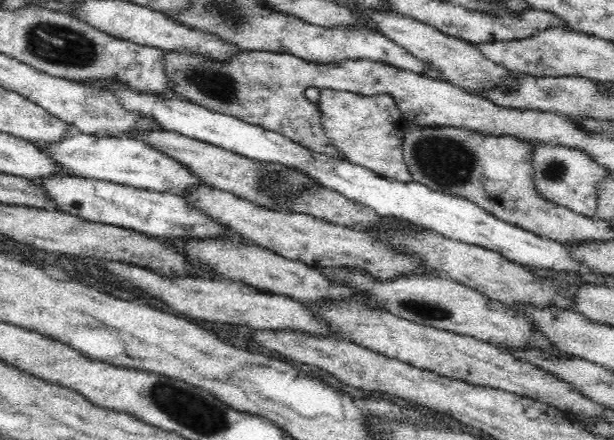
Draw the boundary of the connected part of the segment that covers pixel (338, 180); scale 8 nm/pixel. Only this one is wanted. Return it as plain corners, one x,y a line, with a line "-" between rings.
95,77
87,82
69,80
71,84
82,85
93,92
109,93
119,101
121,108
137,118
154,120
163,130
176,132
189,138
200,140
235,152
235,154
257,162
279,162
287,164
317,179
320,184
332,191
342,194
347,200
355,204
367,206
381,217
389,217
399,221
409,222
411,226
429,229
447,238
459,240
467,244
488,248
498,252
513,263
530,264
540,268
553,268
555,270
576,270
589,272
586,266
577,264
564,246
554,240
537,236
517,228
507,221
495,218
491,213
479,208
471,201
458,196
451,196
445,192
435,192
428,186
417,184
415,181
399,182
385,176
379,176
363,166
358,166
348,161
331,160
319,152
311,152
288,138
269,132
267,129
247,124
231,115
211,112
202,106
192,104
176,95
162,95
155,92
138,92
127,82
122,82
119,77

